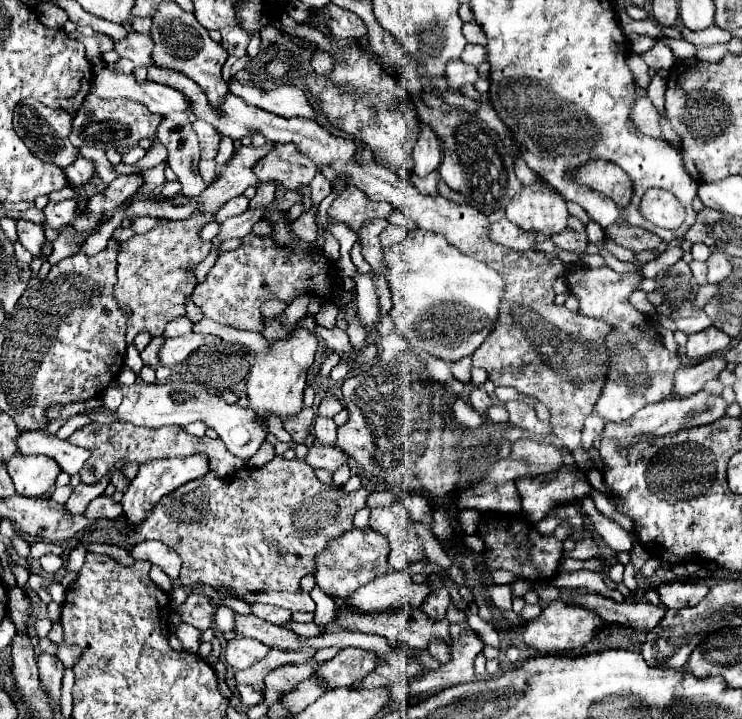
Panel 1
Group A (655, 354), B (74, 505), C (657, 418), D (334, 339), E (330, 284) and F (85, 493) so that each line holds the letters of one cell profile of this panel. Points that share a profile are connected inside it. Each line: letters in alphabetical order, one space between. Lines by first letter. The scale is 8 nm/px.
A
B F
C
D
E

